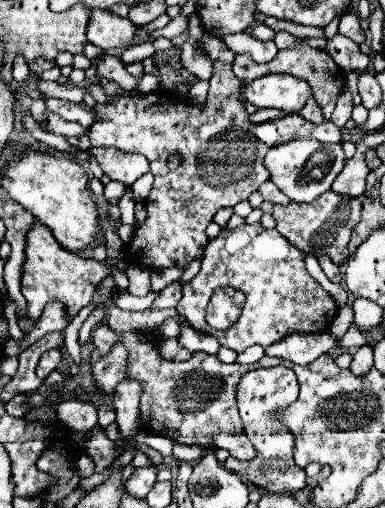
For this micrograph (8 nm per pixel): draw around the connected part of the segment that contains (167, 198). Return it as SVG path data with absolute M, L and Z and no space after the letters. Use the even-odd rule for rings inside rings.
M209 33L201 37L199 49L211 59L213 71L217 71L217 75L209 79L209 95L203 107L195 107L187 103L187 99L175 103L167 91L135 97L115 95L113 103L95 107L99 121L89 129L93 147L115 147L123 153L141 153L149 159L153 187L145 199L147 221L135 231L127 245L131 259L137 259L143 267L187 269L193 259L201 257L209 243L205 229L213 221L213 215L221 207L235 207L239 201L247 201L249 195L269 179L263 159L273 145L301 135L325 143L341 141L341 131L331 121L317 125L295 113L261 125L251 123L243 103L237 101L241 81L237 81L232 69L235 53L225 47L219 37ZM173 153L181 155L177 169L167 167L167 159Z

